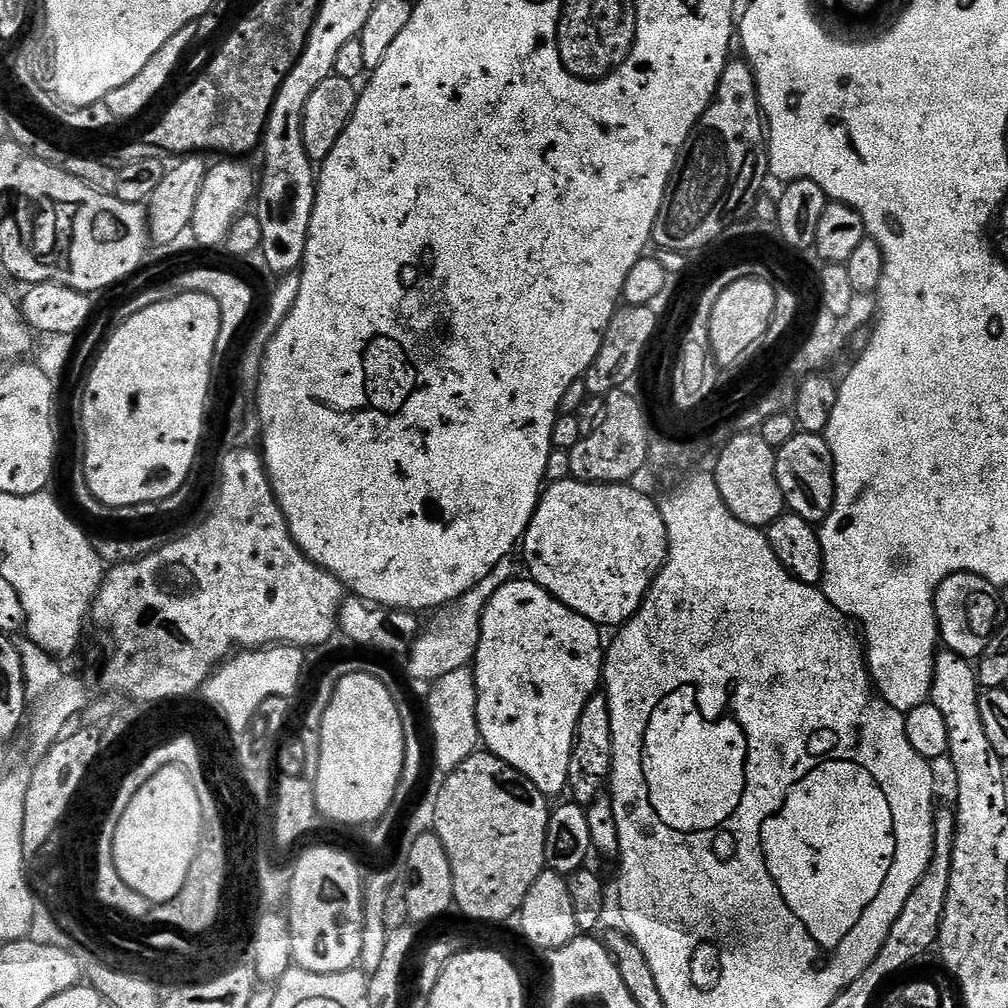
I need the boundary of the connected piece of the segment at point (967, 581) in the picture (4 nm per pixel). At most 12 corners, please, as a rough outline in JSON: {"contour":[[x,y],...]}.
{"contour":[[955,572],[933,599],[949,651],[979,659],[1000,618],[997,587]]}

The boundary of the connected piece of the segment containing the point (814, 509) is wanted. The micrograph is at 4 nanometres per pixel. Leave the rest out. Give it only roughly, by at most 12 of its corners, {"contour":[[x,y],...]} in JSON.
{"contour":[[797,431],[776,449],[787,511],[819,526],[834,506],[827,439]]}

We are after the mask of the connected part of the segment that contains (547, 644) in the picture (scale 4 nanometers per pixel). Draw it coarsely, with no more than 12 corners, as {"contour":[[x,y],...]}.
{"contour":[[530,578],[490,598],[483,747],[555,798],[602,684],[592,620]]}

